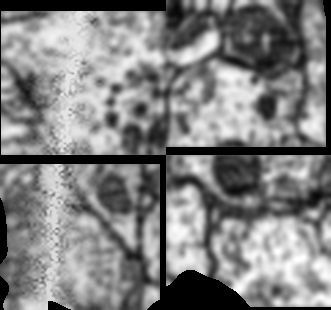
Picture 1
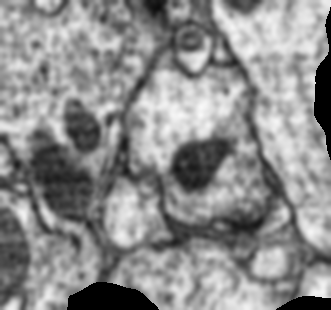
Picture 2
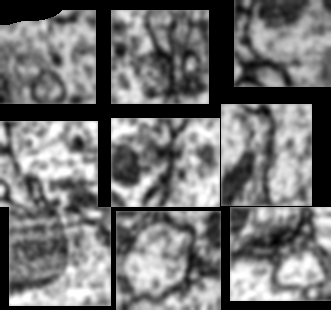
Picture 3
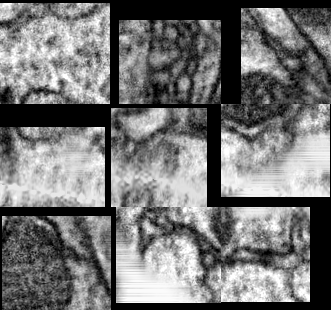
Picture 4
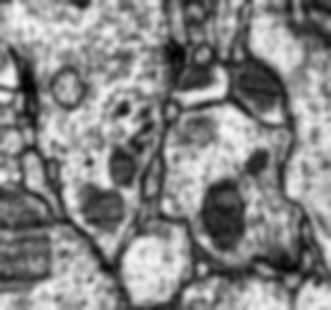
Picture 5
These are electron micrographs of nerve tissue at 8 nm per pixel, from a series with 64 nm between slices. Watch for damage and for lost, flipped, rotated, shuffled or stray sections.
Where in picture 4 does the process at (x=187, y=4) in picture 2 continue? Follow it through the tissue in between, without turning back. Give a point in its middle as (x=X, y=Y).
(x=183, y=88)

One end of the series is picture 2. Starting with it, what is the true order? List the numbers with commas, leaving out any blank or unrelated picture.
2, 3, 5, 1, 4

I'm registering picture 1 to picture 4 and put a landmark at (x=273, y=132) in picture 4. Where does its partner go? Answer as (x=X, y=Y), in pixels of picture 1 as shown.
(x=294, y=83)

